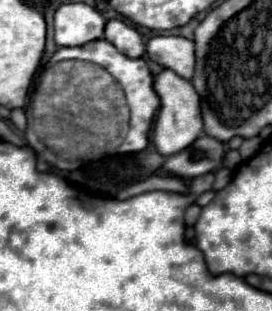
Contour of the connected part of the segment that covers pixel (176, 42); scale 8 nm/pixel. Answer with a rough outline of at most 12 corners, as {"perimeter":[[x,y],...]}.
{"perimeter":[[155,36],[147,54],[181,78],[193,78],[195,46],[181,36]]}

